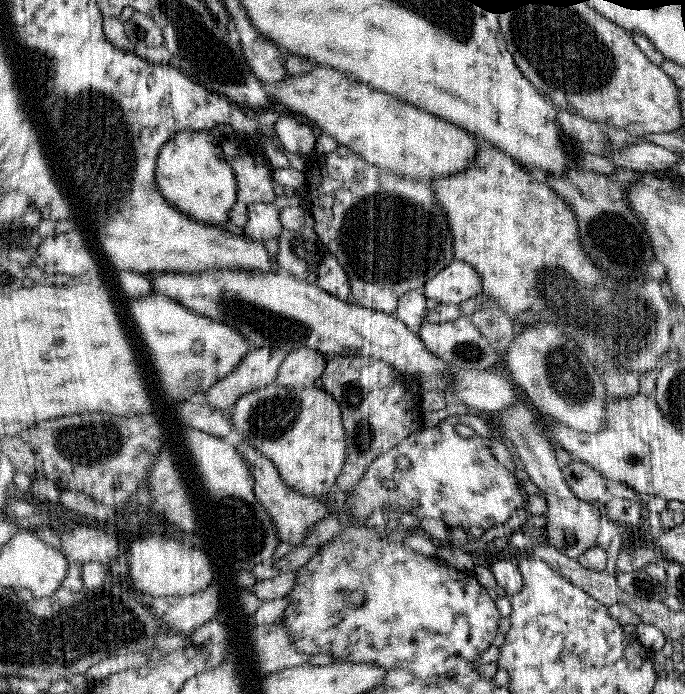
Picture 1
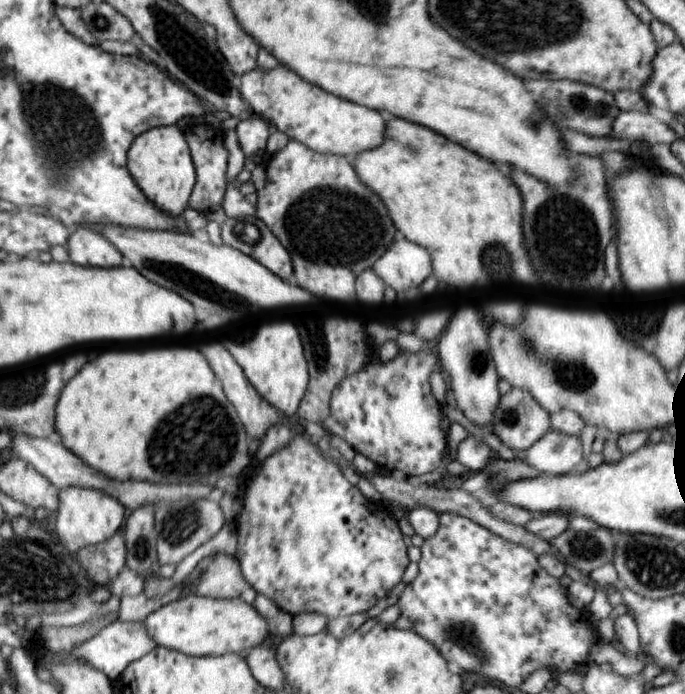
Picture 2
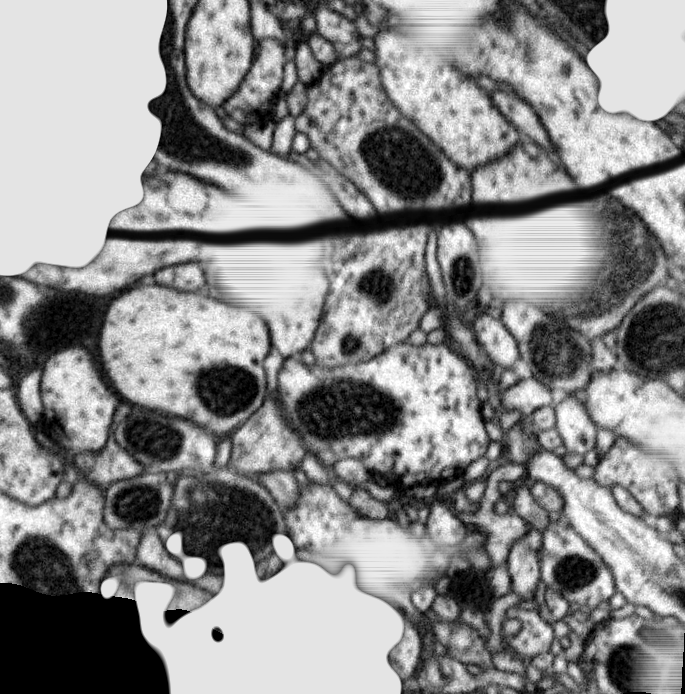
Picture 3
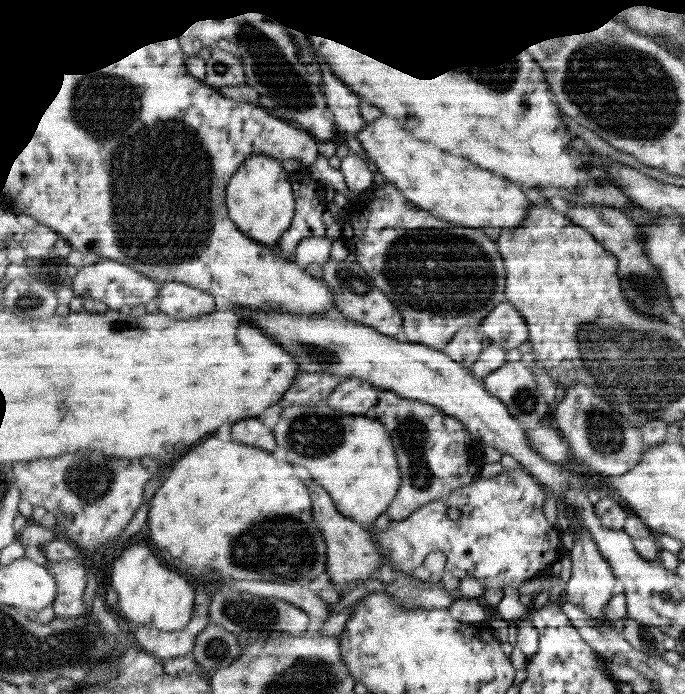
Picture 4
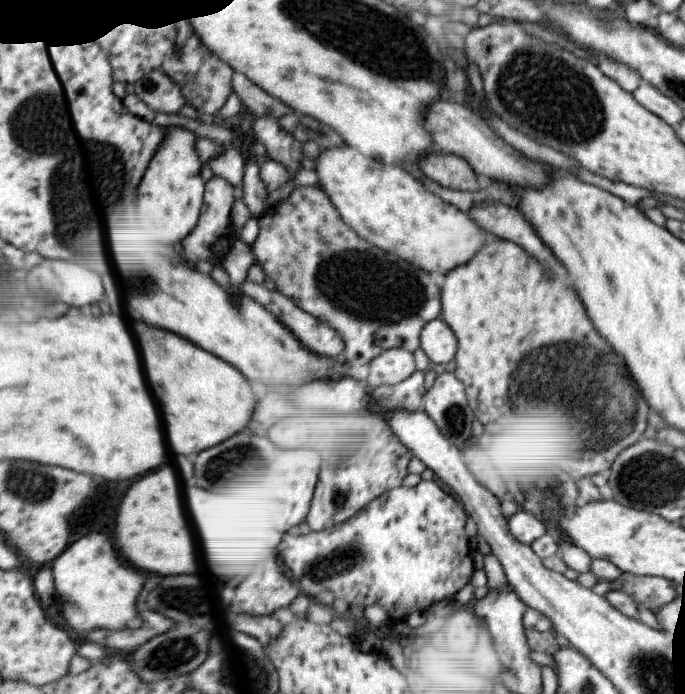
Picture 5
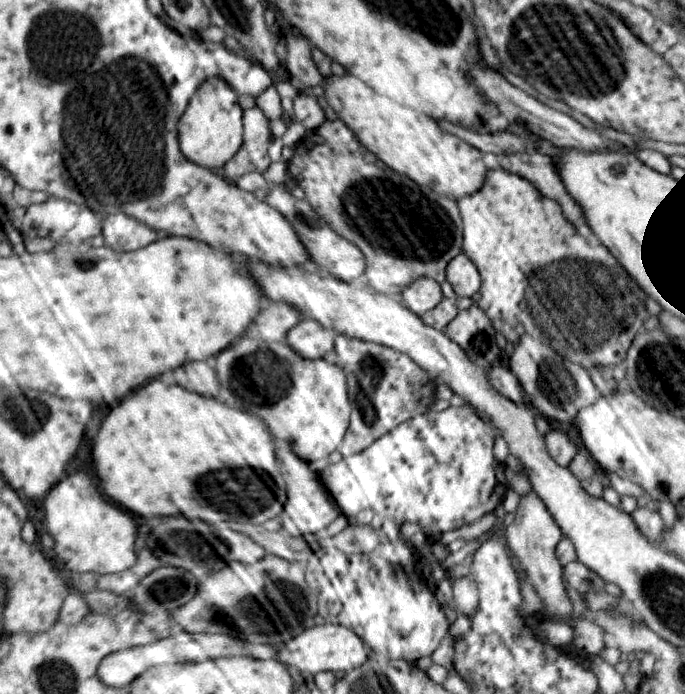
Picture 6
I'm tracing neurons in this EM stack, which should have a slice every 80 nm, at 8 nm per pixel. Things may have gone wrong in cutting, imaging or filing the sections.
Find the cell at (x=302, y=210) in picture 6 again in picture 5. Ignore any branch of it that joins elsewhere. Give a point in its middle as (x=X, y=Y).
(x=315, y=332)

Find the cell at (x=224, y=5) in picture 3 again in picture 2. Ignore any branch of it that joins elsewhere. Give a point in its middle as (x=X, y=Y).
(x=161, y=162)

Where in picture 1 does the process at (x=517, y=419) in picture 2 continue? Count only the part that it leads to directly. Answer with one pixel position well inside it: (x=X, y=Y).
(x=585, y=483)

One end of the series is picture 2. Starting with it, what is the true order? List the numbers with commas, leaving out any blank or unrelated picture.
2, 1, 4, 6, 5, 3

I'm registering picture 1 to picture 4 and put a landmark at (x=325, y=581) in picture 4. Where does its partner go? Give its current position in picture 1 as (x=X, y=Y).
(x=275, y=559)

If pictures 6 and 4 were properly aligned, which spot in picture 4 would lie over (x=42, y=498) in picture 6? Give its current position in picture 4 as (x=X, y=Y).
(x=105, y=557)

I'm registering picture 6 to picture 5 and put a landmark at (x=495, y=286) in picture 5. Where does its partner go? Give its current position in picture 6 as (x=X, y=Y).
(x=508, y=220)

